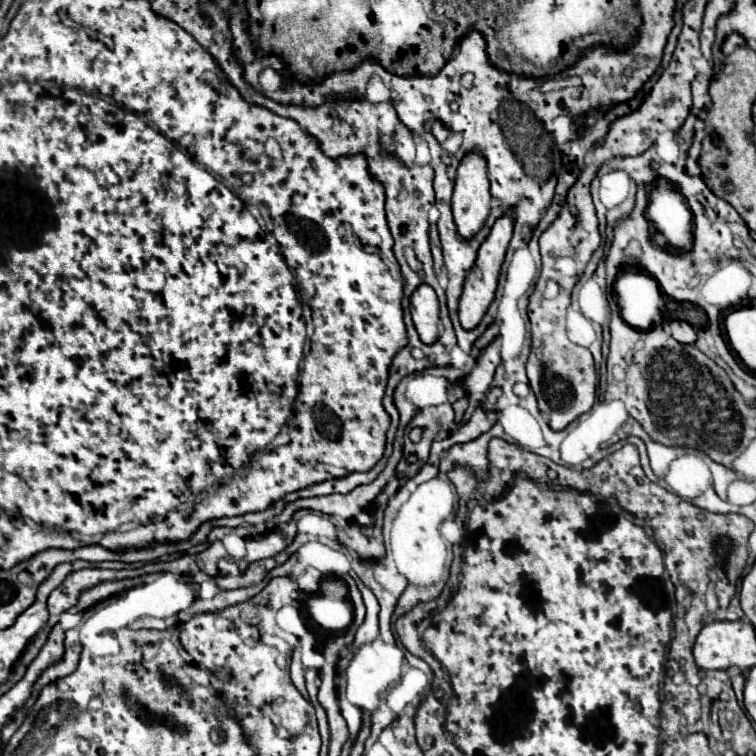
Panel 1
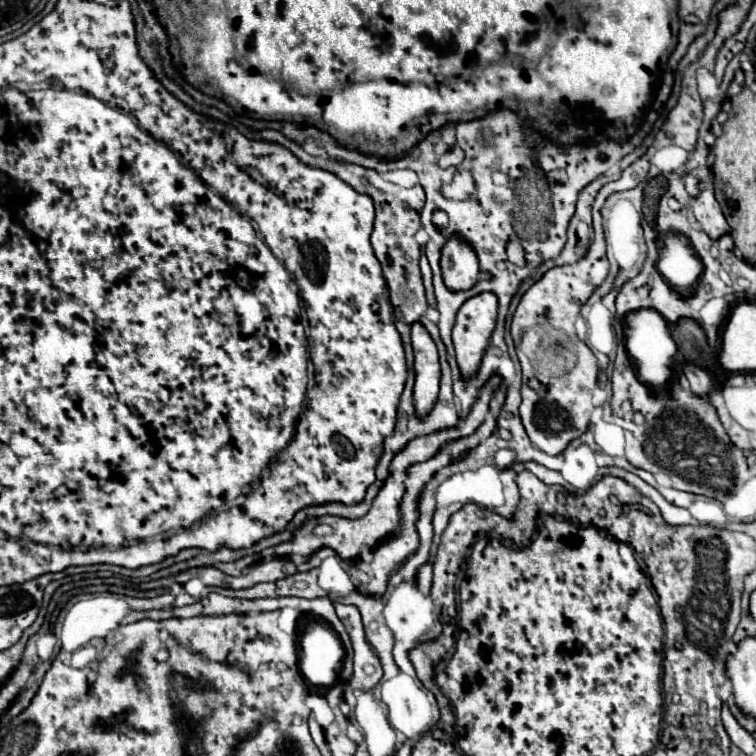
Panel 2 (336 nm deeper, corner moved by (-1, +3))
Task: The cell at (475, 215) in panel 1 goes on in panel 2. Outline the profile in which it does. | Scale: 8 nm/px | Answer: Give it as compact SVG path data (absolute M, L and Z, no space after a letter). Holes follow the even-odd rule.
M454 236L442 248L442 276L450 290L468 290L478 280L478 256L472 246Z

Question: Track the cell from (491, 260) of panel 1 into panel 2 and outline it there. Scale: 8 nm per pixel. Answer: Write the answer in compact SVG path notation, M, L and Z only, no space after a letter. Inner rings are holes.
M490 292L476 294L460 306L452 330L452 340L456 348L456 360L464 376L470 376L478 370L490 334L496 326L496 316L498 296Z

